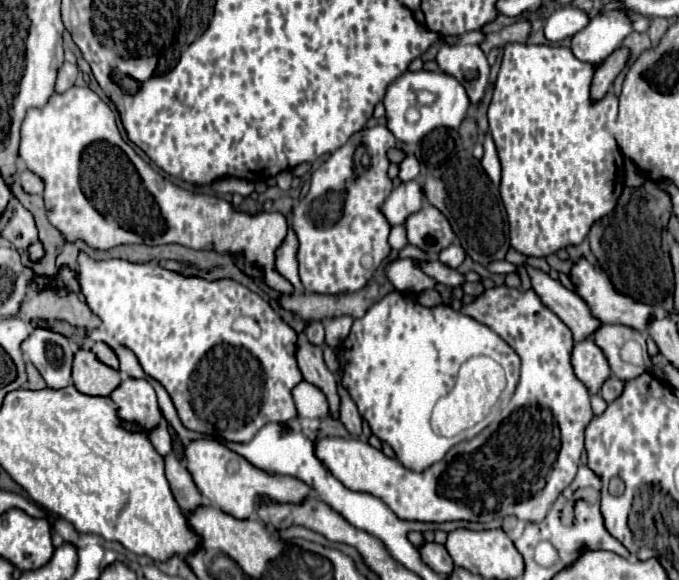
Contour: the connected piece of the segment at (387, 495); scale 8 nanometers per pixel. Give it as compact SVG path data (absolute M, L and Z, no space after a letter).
M507 285L485 289L471 303L461 307L461 313L473 317L475 321L487 325L495 331L505 343L509 343L521 357L521 381L509 401L499 407L495 421L477 433L473 439L461 441L449 449L443 461L431 465L423 473L413 473L405 469L397 459L387 457L383 451L371 447L369 443L355 437L331 437L315 441L315 455L329 467L329 471L353 491L365 491L379 497L399 519L405 521L477 521L489 523L493 519L503 519L507 515L517 517L519 521L539 523L545 519L549 507L561 495L565 487L575 479L581 455L583 455L583 433L587 423L593 417L589 391L575 377L571 367L571 349L575 345L573 335L561 319L549 311L533 289L521 291Z

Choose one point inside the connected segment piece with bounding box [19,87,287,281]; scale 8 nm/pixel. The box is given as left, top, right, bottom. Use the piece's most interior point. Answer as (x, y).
(73, 144)

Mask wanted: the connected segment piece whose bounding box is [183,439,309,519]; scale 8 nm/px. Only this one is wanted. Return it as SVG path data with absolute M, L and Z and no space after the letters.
M195 439L193 443L185 445L183 457L187 461L189 473L193 475L193 481L197 483L197 489L201 491L201 495L209 499L211 505L219 507L221 511L237 519L247 519L255 511L257 495L265 495L267 499L273 499L279 503L299 503L309 495L309 487L305 483L293 477L269 475L267 471L253 467L247 459L227 449L223 443L215 439Z

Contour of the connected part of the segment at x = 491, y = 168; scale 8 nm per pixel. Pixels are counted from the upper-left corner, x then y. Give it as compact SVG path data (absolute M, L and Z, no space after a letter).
M491 135L485 137L483 147L485 147L485 155L483 155L483 159L481 159L481 165L483 165L485 173L491 177L491 181L493 181L493 183L499 183L501 167L499 167L499 157L497 157L497 151L495 151L495 145L493 145Z

